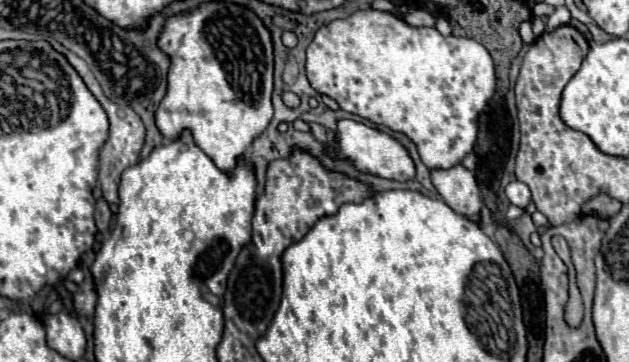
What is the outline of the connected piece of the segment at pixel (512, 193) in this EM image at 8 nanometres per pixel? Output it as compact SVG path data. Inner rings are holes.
M521 181L509 183L509 185L505 187L505 193L507 193L507 199L509 199L513 205L521 207L521 209L525 209L525 207L531 203L531 191L529 191L529 187L527 187L525 183L521 183Z

